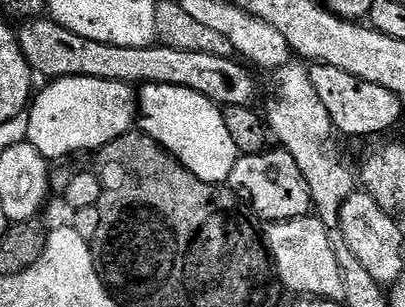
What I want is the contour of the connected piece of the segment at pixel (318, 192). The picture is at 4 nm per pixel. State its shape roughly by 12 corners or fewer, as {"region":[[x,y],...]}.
{"region":[[309,66],[279,70],[266,112],[329,231],[358,189]]}

